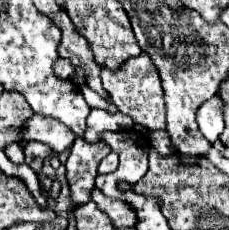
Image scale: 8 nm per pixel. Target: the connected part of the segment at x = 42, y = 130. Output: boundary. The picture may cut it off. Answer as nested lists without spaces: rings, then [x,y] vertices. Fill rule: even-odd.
[[[33,115],[29,123],[23,127],[23,139],[41,141],[45,145],[51,145],[55,153],[61,153],[73,145],[75,133],[71,133],[71,129],[67,129],[63,123],[55,119]]]

